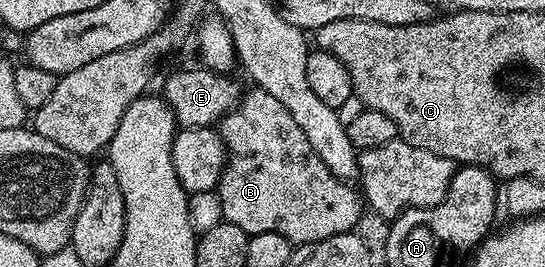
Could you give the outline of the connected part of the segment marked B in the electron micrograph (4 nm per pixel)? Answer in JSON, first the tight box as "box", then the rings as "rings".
{"box":[216,86,363,246],"rings":[[[253,86],[242,95],[237,105],[219,122],[221,141],[225,144],[225,169],[221,171],[221,180],[216,191],[219,202],[223,204],[223,221],[239,226],[247,235],[283,234],[289,243],[296,246],[319,242],[335,234],[352,232],[361,220],[363,200],[356,187],[341,180],[311,150],[311,142],[299,130],[299,125],[291,114],[287,114],[279,98],[271,98],[263,89]]]}

